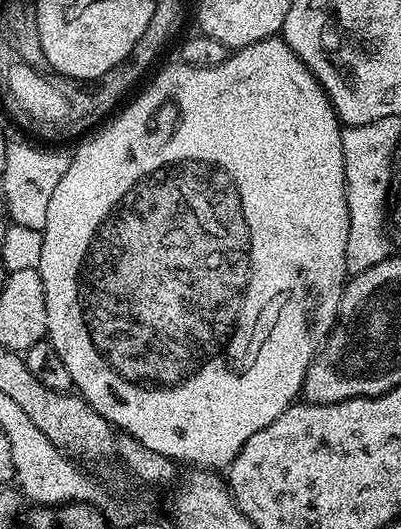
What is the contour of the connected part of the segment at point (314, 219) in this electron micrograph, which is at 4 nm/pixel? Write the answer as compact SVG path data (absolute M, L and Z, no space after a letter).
M283 37L267 38L261 42L244 46L241 50L229 53L226 61L214 68L175 65L166 67L136 99L133 97L107 123L109 126L101 134L93 133L91 137L84 140L89 140L89 142L81 141L79 143L81 146L77 148L76 154L71 155L69 168L58 181L58 186L50 198L46 224L42 231L44 239L42 240L42 256L38 269L42 276L42 288L46 292L46 324L48 325L46 338L47 341L54 344L54 350L58 352L58 356L62 356L62 364L66 364L66 372L70 372L73 387L78 391L80 397L85 398L108 421L109 426L141 441L147 448L150 448L151 452L161 453L162 456L172 459L177 464L185 462L188 468L203 468L209 472L220 472L231 466L234 456L238 456L242 444L246 444L246 440L250 440L250 436L254 436L254 432L258 432L262 428L266 428L266 424L278 420L278 416L282 416L282 412L286 412L288 407L301 397L308 367L312 365L320 347L331 334L332 327L336 325L344 287L350 277L346 268L346 236L350 228L350 212L346 196L346 172L342 160L342 136L340 135L342 123L336 114L336 109L332 107L332 102L326 96L326 92L320 87L320 81L309 72L304 61L287 46Z

